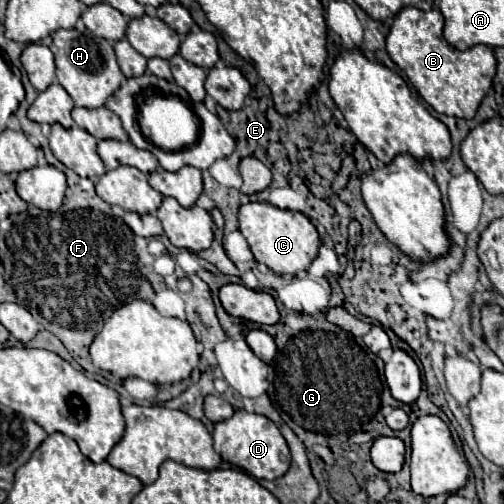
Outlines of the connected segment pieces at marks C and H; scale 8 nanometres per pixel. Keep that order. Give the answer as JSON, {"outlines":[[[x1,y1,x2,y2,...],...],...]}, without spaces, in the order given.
{"outlines":[[[253,201,239,207,239,231,247,239,255,259,281,275,295,275,305,271,317,257,319,233,315,225,299,211,283,211,265,201]],[[57,29,53,33,53,45,57,47,55,65,57,65,57,79,71,95,75,105,79,107,101,107,105,105,107,97,119,89,123,73,115,59,113,45,107,39,99,39,89,31,79,33,77,29]]]}

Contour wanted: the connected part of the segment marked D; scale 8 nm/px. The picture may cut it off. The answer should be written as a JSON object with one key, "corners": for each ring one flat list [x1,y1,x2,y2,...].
{"corners":[[239,409,233,413,231,419,215,425,213,439,215,439,215,451,225,461,241,467,243,471,247,471,257,479,269,479,269,481,277,479,279,475,285,475,287,467,291,465,291,451,287,447,287,441,283,439,279,427,275,427,275,423,271,423,271,419,267,419,265,415,247,413]]}

